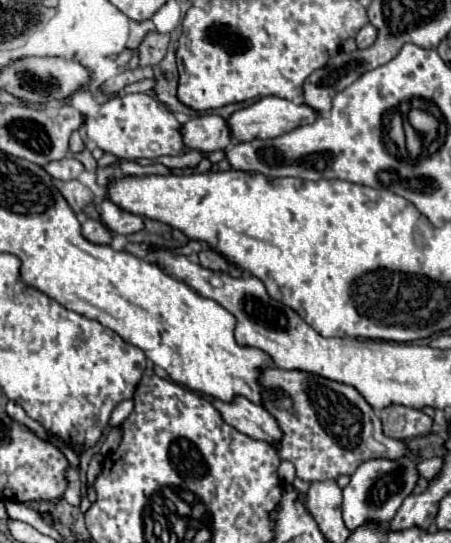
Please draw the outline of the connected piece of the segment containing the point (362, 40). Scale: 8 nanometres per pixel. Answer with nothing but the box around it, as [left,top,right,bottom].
[356,24,378,48]

